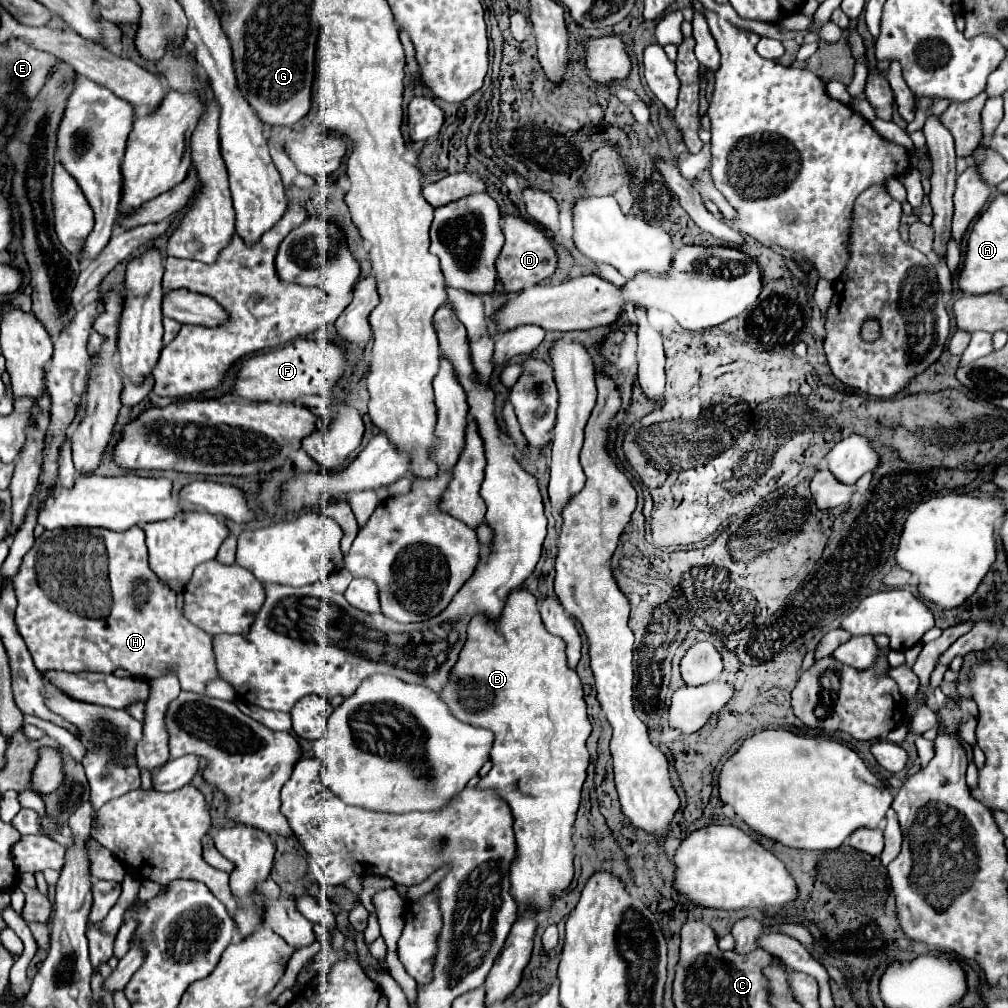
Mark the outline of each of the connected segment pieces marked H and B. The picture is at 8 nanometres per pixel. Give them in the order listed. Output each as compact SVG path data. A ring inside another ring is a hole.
M131 526L125 532L105 528L45 530L25 554L21 568L13 578L13 586L19 602L15 608L17 632L25 640L37 670L87 670L113 674L115 670L123 668L133 678L153 680L173 668L179 676L181 690L187 692L203 692L205 682L217 678L211 636L185 620L175 608L175 592L161 582L147 562L145 534L139 526ZM87 580L97 580L97 588ZM73 610L97 610L97 618L85 618Z
M513 590L505 600L499 620L491 622L483 614L475 614L471 618L467 626L465 646L439 696L457 720L493 732L493 768L479 780L475 788L493 790L511 808L515 820L513 828L517 854L511 862L509 880L511 894L519 906L519 912L547 912L557 896L565 892L573 880L575 868L571 828L575 822L575 812L579 808L585 768L589 766L585 740L591 734L591 724L585 712L581 680L577 672L567 664L565 642L547 632L537 610L537 598L529 590Z

